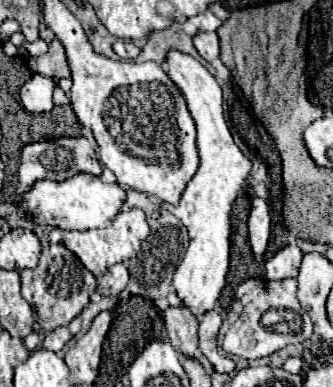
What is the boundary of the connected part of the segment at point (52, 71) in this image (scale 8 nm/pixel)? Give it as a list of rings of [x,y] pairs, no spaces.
[[[58,39],[50,43],[46,55],[30,59],[30,67],[40,75],[50,75],[54,79],[70,79],[70,65],[66,59],[66,51]]]

